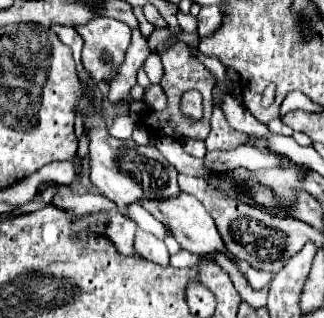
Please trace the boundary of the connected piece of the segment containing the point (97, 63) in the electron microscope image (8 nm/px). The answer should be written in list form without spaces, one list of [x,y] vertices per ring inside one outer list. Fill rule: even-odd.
[[[96,17],[90,25],[78,29],[78,33],[84,39],[84,69],[98,83],[112,83],[132,43],[130,27],[110,17]]]

